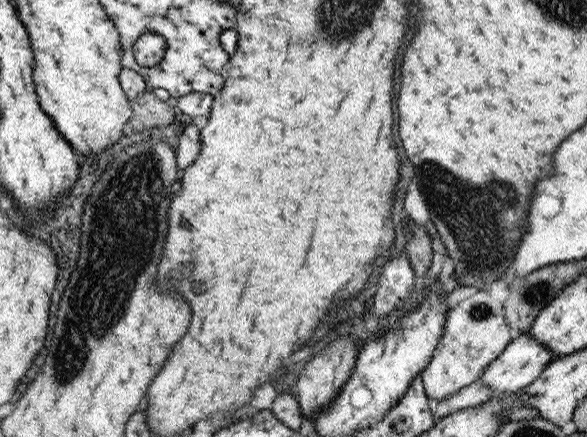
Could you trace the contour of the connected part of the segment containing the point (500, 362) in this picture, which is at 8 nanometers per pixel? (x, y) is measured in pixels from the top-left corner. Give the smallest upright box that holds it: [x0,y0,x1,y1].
[480,332,554,397]

